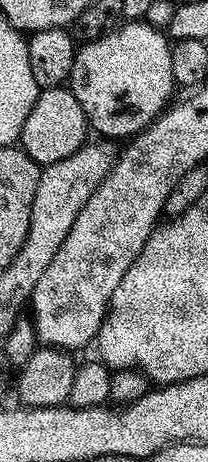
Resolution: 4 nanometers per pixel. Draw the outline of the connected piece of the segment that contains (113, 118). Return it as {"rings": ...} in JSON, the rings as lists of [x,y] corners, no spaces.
{"rings":[[[144,22],[122,23],[103,38],[78,47],[67,87],[83,106],[86,125],[92,131],[94,128],[101,135],[98,137],[126,136],[126,138],[132,138],[154,123],[165,109],[170,107],[174,99],[175,85],[171,74],[170,37],[162,29],[152,28]]]}

